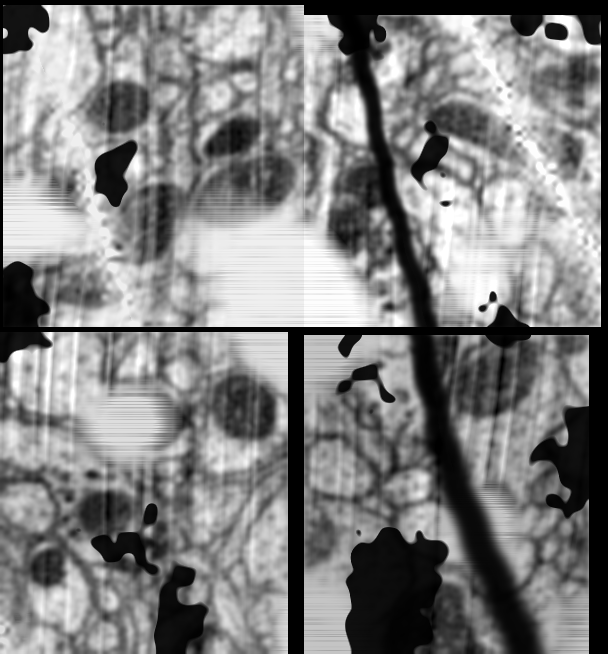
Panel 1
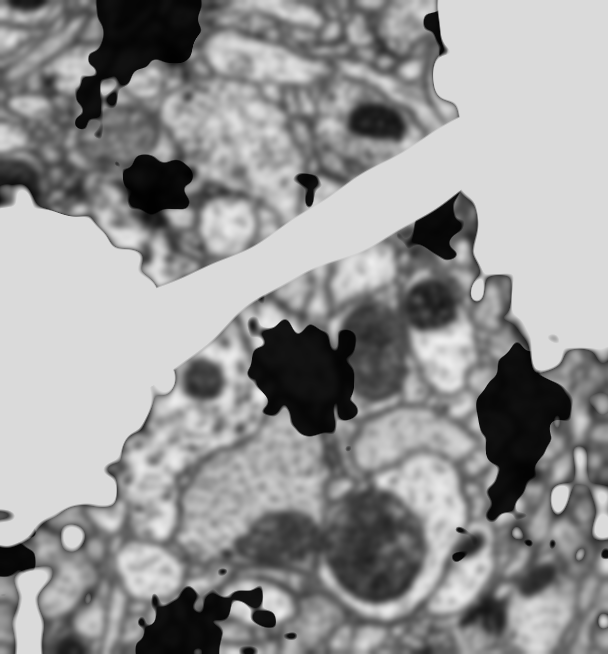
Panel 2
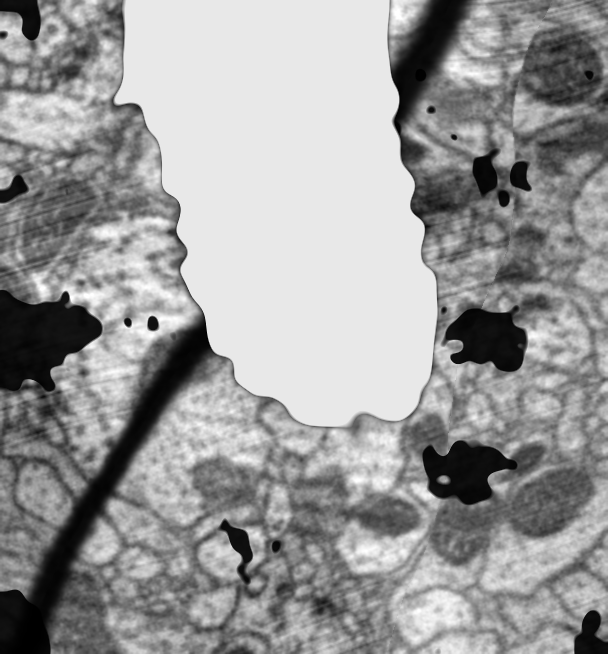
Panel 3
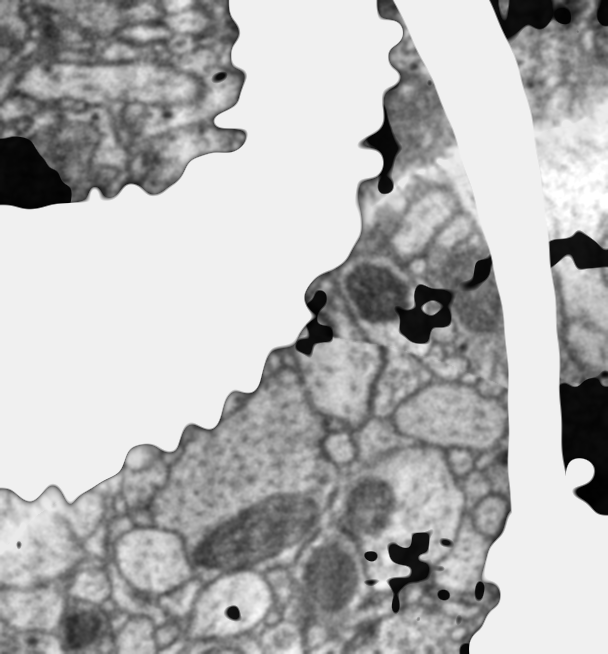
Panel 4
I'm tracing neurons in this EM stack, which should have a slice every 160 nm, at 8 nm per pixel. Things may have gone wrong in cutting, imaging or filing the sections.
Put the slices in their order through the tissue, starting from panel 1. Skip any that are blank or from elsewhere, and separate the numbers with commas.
1, 3, 2, 4

